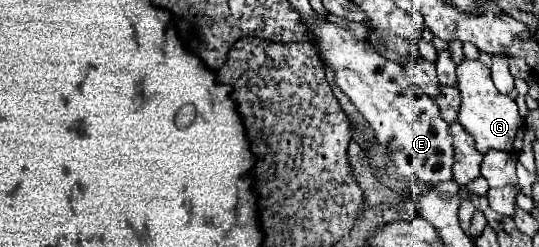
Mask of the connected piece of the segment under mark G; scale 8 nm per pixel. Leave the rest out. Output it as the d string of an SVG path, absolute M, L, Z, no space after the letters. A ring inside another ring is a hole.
M463 60L457 66L457 88L461 92L461 110L459 110L459 122L465 126L469 134L475 138L475 146L481 154L487 154L489 150L503 150L503 152L517 152L521 148L523 140L523 120L517 112L517 104L513 98L503 96L493 80L489 68L481 64L481 60Z

